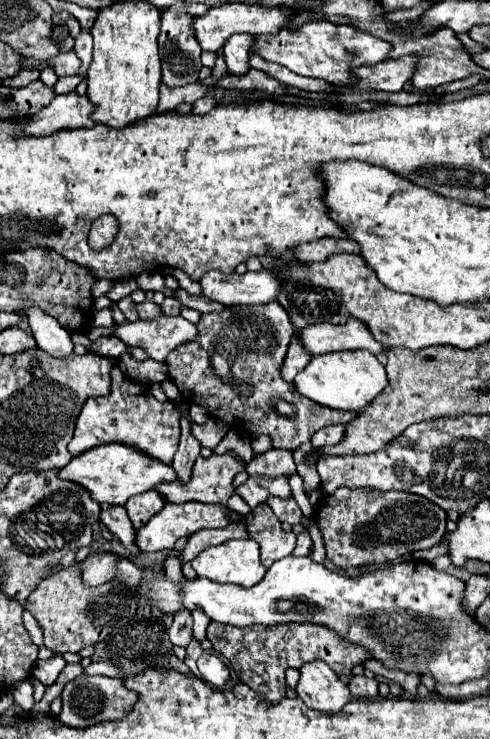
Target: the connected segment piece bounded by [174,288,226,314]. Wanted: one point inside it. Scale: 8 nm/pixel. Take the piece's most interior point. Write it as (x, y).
(204, 305)

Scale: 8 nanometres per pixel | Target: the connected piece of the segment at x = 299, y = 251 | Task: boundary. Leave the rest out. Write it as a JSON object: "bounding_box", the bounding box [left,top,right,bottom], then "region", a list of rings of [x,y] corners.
{"bounding_box":[294,238,340,262],"region":[[[322,238],[318,242],[300,244],[294,250],[294,256],[304,262],[324,262],[324,260],[328,260],[330,254],[338,254],[338,252],[340,252],[340,248],[338,248],[336,238]]]}

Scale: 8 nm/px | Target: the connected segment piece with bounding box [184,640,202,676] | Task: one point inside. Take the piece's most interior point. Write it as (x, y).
(193, 652)

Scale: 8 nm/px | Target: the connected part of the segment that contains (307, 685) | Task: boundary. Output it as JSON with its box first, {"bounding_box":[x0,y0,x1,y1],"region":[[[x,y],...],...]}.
{"bounding_box":[298,662,350,714],"region":[[[308,662],[300,668],[298,696],[308,708],[334,714],[350,702],[348,686],[326,662]]]}

